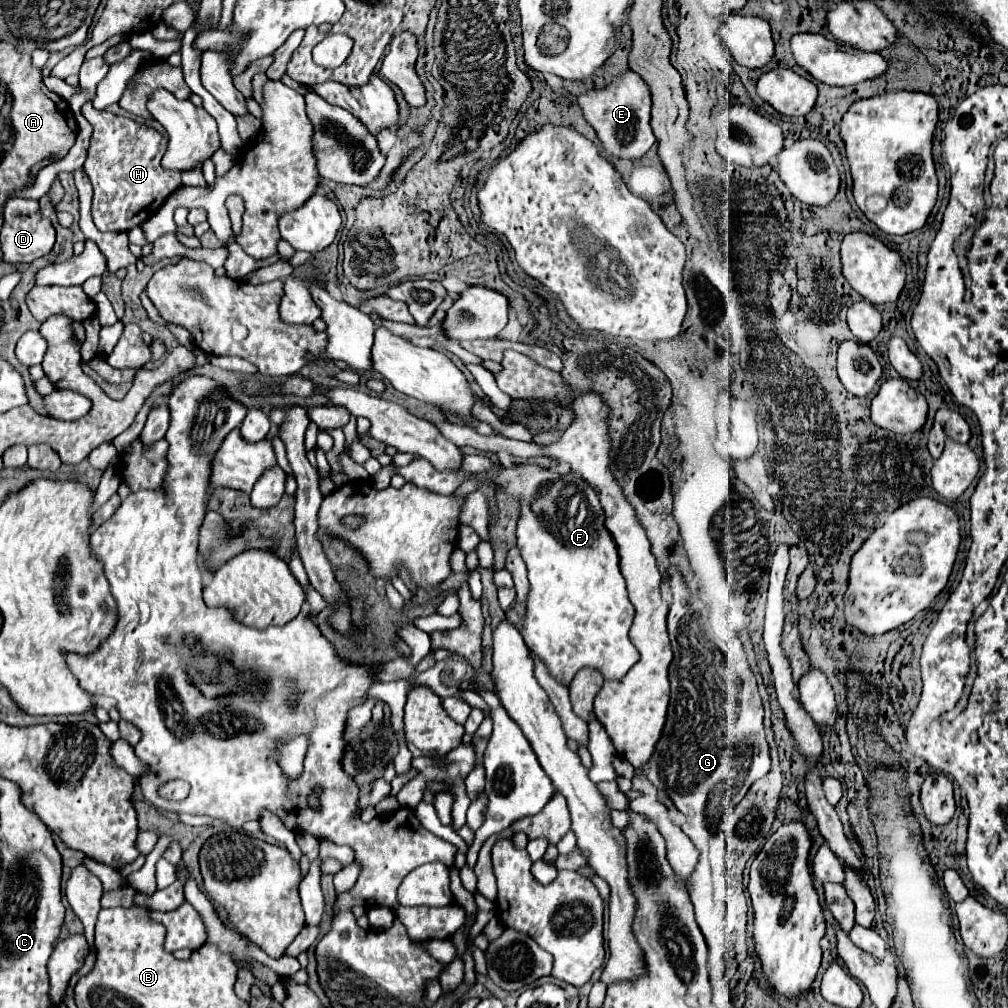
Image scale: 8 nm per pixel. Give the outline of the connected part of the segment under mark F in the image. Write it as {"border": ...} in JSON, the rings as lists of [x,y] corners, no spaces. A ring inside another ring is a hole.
{"border":[[[466,455],[466,471],[492,471],[496,487],[504,487],[520,503],[520,519],[516,527],[518,549],[528,567],[530,589],[524,599],[520,615],[522,637],[526,647],[548,667],[548,673],[562,685],[568,685],[574,675],[584,669],[596,669],[606,681],[622,681],[632,665],[638,663],[638,649],[628,639],[628,631],[634,619],[634,605],[628,599],[626,579],[616,559],[618,545],[606,529],[604,509],[598,499],[598,491],[586,481],[566,481],[556,471],[538,465],[498,465],[488,455]],[[592,567],[598,571],[592,577]]]}

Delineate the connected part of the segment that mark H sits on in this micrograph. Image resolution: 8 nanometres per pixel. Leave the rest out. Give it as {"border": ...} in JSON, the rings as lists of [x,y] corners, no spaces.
{"border":[[[90,105],[84,107],[84,117],[94,127],[84,171],[94,187],[92,217],[100,231],[130,231],[146,223],[180,185],[206,187],[202,165],[196,165],[192,171],[170,171],[162,167],[160,161],[166,153],[166,139],[156,129],[128,117],[98,111]]]}

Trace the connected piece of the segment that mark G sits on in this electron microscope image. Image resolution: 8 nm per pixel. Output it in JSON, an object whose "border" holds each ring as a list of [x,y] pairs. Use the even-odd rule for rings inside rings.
{"border":[[[670,569],[668,583],[674,595],[668,613],[668,633],[674,651],[674,661],[668,671],[672,693],[666,725],[644,767],[644,777],[660,793],[668,795],[686,817],[682,831],[700,851],[694,873],[702,885],[704,877],[720,879],[724,875],[726,843],[724,831],[720,829],[722,815],[730,805],[742,801],[756,779],[766,775],[770,769],[770,753],[762,727],[764,709],[756,677],[744,659],[746,655],[740,651],[740,663],[726,659],[714,647],[714,631],[708,629],[702,601],[690,595],[676,569]],[[708,653],[716,653],[716,659],[708,659],[712,657]]]}

